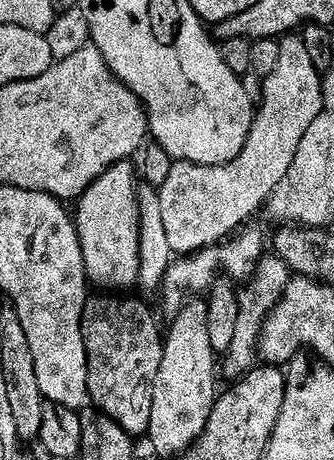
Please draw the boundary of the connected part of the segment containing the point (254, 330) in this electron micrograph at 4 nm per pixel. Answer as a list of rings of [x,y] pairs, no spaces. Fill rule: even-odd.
[[[276,254],[262,256],[257,264],[257,269],[253,271],[253,275],[249,277],[239,292],[239,322],[231,346],[219,360],[219,372],[224,379],[226,376],[229,382],[236,382],[248,374],[252,368],[258,367],[261,331],[265,326],[266,318],[273,313],[273,308],[285,295],[290,279],[291,273],[287,262],[280,260]]]

